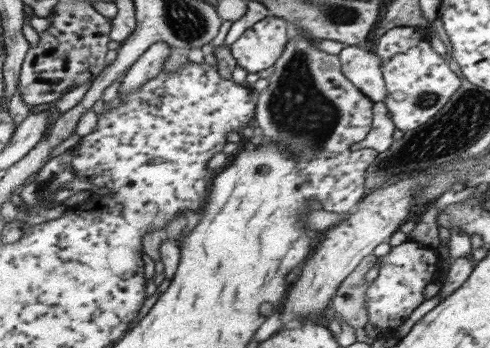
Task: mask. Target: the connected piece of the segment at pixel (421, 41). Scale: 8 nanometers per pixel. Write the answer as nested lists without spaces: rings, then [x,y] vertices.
[[[396,26],[378,40],[375,54],[380,58],[380,71],[385,84],[384,102],[394,128],[413,130],[429,120],[459,88],[459,78],[449,69],[446,60],[433,52],[426,32],[419,27]]]

